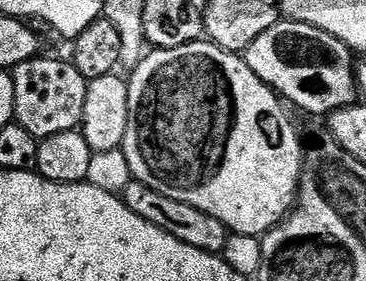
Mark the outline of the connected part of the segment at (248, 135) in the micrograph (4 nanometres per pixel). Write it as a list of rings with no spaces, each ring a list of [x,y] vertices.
[[[198,41],[179,45],[175,49],[162,47],[150,50],[141,62],[132,68],[133,76],[128,76],[129,85],[129,120],[123,150],[127,163],[131,165],[134,179],[143,181],[143,185],[151,185],[155,193],[163,193],[163,197],[172,197],[174,201],[183,201],[183,205],[195,205],[203,213],[215,217],[215,221],[223,221],[234,235],[264,236],[265,232],[276,227],[286,215],[294,210],[299,199],[303,182],[303,168],[306,152],[301,151],[301,135],[289,116],[290,108],[286,106],[280,95],[271,90],[262,79],[246,65],[240,54],[224,51],[208,41]]]

